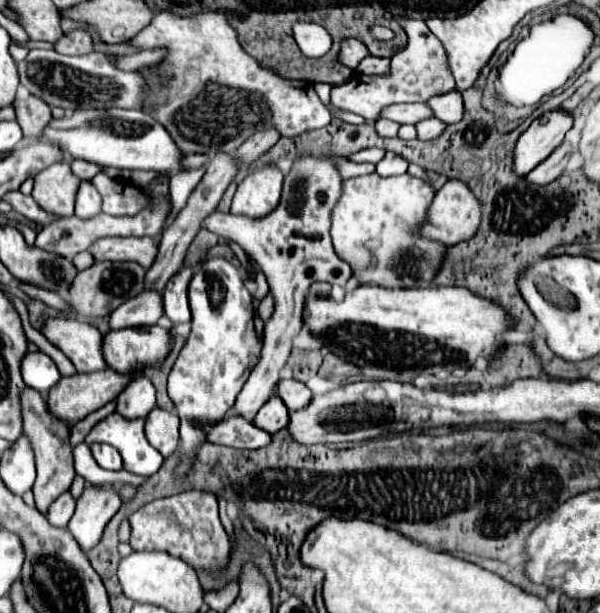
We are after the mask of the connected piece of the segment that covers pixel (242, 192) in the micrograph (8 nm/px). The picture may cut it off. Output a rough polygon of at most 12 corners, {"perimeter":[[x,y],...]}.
{"perimeter":[[265,164],[237,186],[231,214],[261,218],[281,198],[283,172]]}

